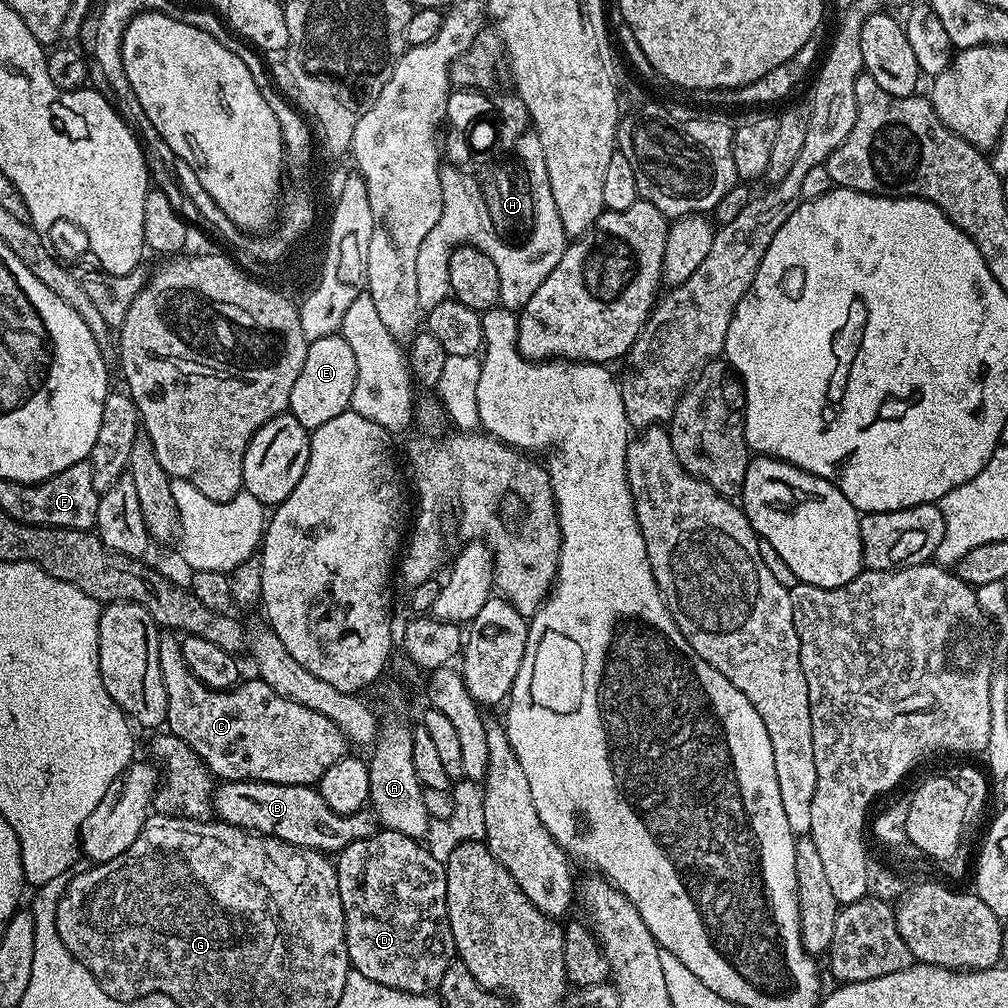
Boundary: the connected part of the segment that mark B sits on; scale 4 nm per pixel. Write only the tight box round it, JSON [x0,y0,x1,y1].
[212,780,378,854]

